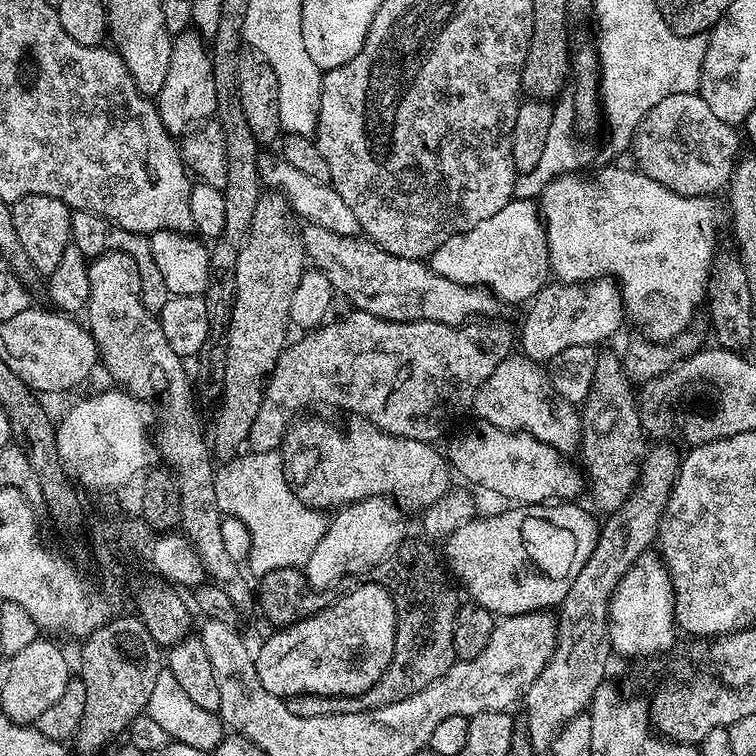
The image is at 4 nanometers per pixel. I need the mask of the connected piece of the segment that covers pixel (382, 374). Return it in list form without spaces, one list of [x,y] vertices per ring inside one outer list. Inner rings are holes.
[[[352,310],[349,313],[345,320],[333,319],[311,334],[301,335],[304,337],[297,344],[289,343],[285,347],[265,383],[262,406],[254,418],[254,426],[250,426],[247,447],[252,452],[277,451],[290,425],[301,415],[299,412],[311,404],[329,404],[332,408],[352,412],[348,414],[368,420],[375,428],[392,436],[436,442],[455,416],[475,405],[482,382],[486,382],[496,367],[514,352],[514,332],[500,318],[480,318],[457,325],[425,320],[399,324],[365,312]]]

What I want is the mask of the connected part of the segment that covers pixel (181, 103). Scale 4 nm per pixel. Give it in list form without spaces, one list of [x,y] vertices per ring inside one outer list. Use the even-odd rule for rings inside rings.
[[[195,30],[181,32],[172,41],[170,70],[166,70],[166,82],[154,98],[156,108],[164,123],[164,129],[174,138],[183,137],[193,128],[211,121],[216,115],[214,94],[214,70],[212,54],[205,37]]]

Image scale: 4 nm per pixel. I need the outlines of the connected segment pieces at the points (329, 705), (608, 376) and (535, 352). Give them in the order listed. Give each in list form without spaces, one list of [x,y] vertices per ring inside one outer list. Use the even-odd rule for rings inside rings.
[[[405,539],[397,544],[382,565],[382,582],[396,608],[394,654],[382,678],[361,696],[293,696],[287,701],[290,714],[298,714],[302,718],[358,714],[371,708],[402,702],[442,678],[456,663],[454,618],[457,617],[460,598],[448,582],[450,576],[437,549],[435,552],[432,549],[435,547],[427,539],[419,539]]]
[[[601,351],[596,357],[594,382],[586,394],[580,418],[579,455],[584,455],[583,471],[590,481],[592,500],[604,514],[617,512],[628,501],[630,493],[637,491],[640,467],[646,455],[646,433],[640,425],[640,413],[621,357]]]
[[[611,278],[589,280],[583,284],[549,283],[536,293],[527,308],[528,317],[524,320],[524,329],[518,332],[518,344],[524,347],[521,348],[523,355],[535,362],[550,362],[562,354],[562,350],[570,350],[570,346],[600,346],[626,320],[624,299],[620,297],[616,281]]]

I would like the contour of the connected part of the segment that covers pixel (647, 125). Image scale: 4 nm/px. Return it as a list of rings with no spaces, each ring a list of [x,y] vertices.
[[[696,92],[686,94],[670,94],[670,98],[662,98],[654,110],[650,110],[632,135],[630,156],[633,156],[635,167],[644,172],[654,182],[662,182],[670,190],[683,196],[711,197],[712,192],[727,189],[728,180],[732,176],[732,169],[736,167],[738,153],[741,151],[741,137],[736,137],[737,129],[731,124],[722,122],[722,118],[710,111],[710,106]]]

